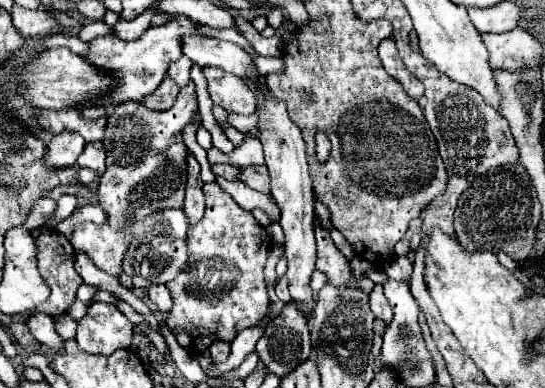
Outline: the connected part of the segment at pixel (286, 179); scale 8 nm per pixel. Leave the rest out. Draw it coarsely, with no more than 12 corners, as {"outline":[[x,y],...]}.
{"outline":[[268,95],[260,139],[286,235],[292,303],[310,319],[314,191],[300,129]]}

